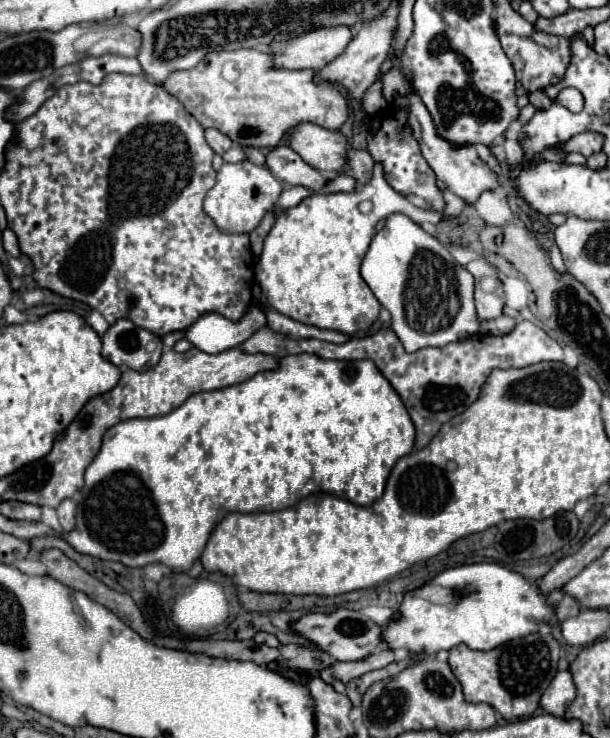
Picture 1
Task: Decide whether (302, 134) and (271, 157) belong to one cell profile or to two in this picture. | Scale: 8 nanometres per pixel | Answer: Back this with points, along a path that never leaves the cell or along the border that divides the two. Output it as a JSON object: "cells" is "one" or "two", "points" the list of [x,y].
{"cells":"two","points":[[286,141],[289,147],[306,164],[326,175]]}

